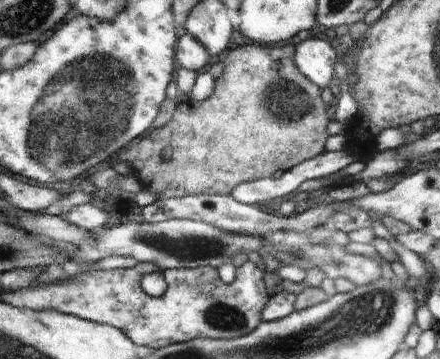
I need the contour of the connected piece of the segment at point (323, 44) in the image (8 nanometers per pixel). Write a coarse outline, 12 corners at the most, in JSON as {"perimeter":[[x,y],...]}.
{"perimeter":[[323,39],[297,44],[295,63],[321,89],[331,83],[335,51]]}

